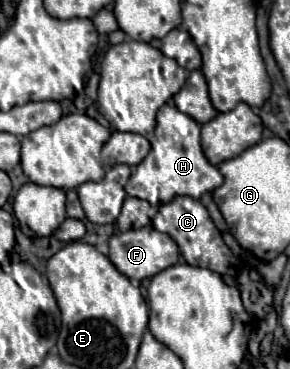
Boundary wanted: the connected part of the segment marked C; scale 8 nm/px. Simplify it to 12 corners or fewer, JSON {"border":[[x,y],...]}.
{"border":[[192,197],[162,203],[154,229],[188,265],[238,275],[240,261],[206,207]]}

